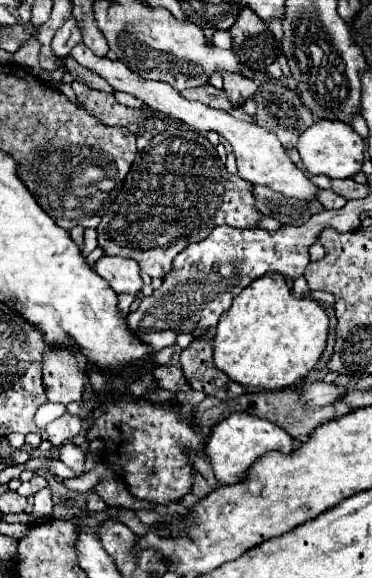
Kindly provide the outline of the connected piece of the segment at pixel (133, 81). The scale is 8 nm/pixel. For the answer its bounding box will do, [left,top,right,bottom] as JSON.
[71,44,319,204]

